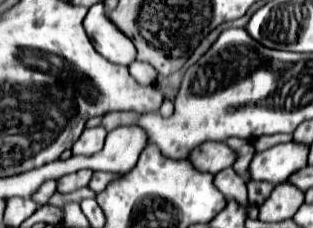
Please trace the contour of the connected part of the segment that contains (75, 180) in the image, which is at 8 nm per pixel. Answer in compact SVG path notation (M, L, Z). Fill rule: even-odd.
M82 170L82 172L78 172L78 174L68 174L68 176L64 176L64 178L58 178L58 192L68 194L68 192L72 192L72 190L78 190L78 188L88 186L92 174L94 174L94 172L90 172L90 170Z

